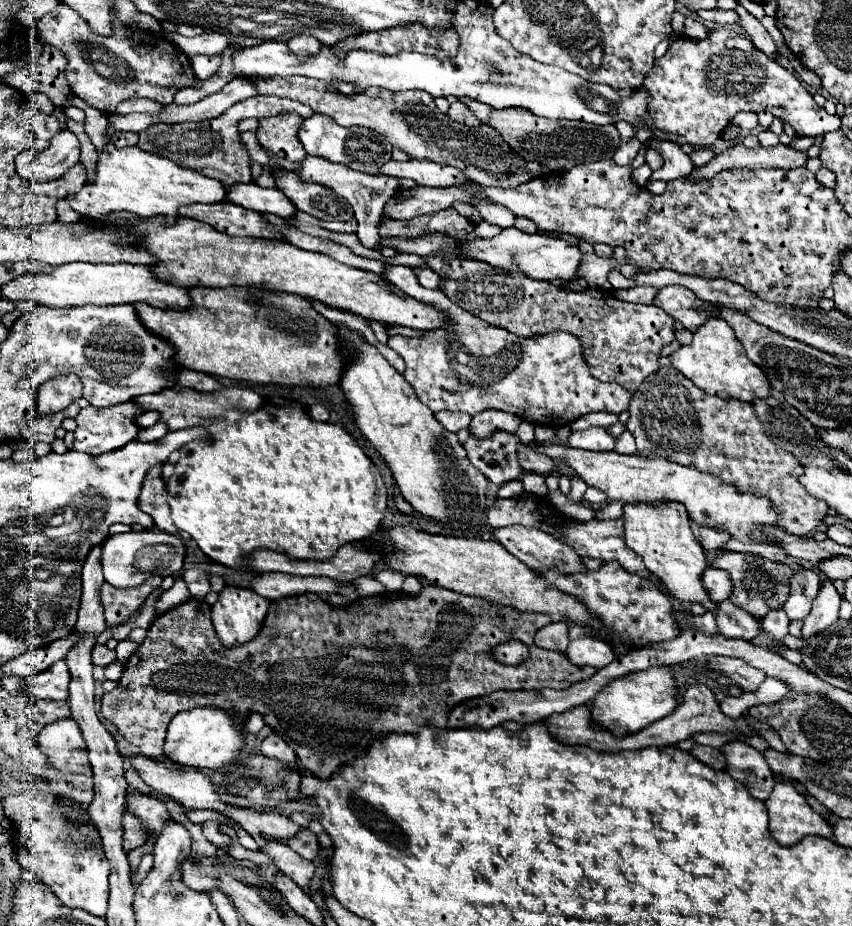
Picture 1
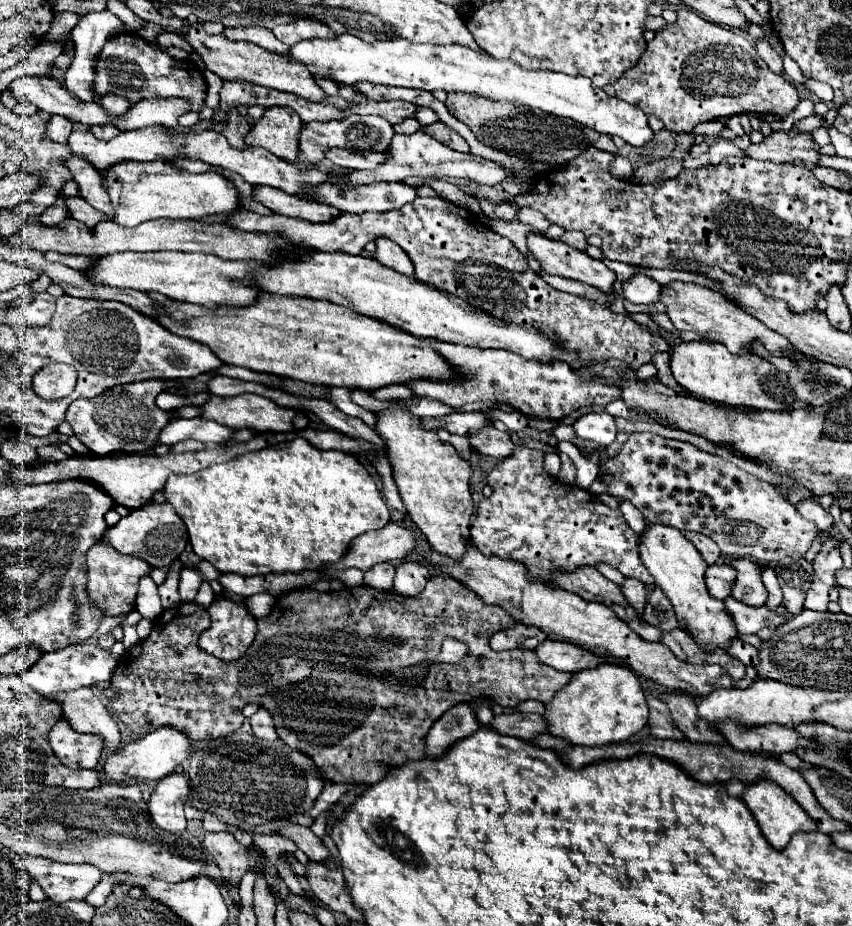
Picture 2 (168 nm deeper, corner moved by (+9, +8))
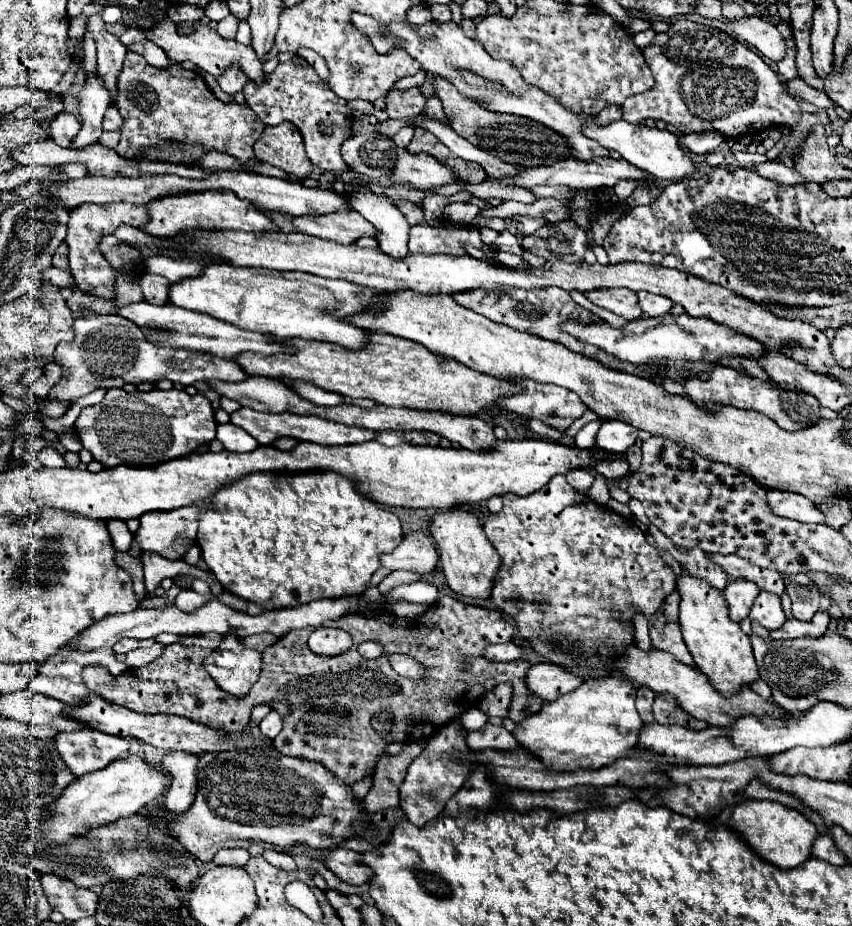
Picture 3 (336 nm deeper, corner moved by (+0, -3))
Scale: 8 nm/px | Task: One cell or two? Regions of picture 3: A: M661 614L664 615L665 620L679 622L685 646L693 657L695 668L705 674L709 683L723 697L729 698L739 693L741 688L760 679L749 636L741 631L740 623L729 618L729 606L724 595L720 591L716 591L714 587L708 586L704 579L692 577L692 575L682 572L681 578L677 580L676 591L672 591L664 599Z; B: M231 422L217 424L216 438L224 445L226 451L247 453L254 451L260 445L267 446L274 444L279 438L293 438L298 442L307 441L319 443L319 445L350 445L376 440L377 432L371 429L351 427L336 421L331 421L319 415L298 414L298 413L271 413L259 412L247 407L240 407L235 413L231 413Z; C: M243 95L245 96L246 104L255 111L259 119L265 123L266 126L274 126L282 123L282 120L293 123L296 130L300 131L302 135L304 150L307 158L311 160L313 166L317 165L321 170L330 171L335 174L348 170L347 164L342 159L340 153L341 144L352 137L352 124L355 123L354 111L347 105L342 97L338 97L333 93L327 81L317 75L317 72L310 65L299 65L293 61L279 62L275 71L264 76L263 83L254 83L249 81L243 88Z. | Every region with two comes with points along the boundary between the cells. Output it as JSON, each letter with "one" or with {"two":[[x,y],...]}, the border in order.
{"A":{"two":[[676,591],[680,595],[678,621]]},"B":{"two":[[229,422],[240,426],[260,444]]},"C":"one"}

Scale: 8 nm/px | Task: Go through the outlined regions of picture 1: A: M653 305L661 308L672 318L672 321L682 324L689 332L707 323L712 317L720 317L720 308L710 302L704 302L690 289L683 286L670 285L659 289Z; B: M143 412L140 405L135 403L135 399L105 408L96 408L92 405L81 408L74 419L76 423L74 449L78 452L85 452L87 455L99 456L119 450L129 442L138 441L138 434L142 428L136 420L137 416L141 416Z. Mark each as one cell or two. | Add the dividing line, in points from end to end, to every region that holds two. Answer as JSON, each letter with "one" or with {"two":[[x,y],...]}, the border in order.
{"A":"one","B":"one"}

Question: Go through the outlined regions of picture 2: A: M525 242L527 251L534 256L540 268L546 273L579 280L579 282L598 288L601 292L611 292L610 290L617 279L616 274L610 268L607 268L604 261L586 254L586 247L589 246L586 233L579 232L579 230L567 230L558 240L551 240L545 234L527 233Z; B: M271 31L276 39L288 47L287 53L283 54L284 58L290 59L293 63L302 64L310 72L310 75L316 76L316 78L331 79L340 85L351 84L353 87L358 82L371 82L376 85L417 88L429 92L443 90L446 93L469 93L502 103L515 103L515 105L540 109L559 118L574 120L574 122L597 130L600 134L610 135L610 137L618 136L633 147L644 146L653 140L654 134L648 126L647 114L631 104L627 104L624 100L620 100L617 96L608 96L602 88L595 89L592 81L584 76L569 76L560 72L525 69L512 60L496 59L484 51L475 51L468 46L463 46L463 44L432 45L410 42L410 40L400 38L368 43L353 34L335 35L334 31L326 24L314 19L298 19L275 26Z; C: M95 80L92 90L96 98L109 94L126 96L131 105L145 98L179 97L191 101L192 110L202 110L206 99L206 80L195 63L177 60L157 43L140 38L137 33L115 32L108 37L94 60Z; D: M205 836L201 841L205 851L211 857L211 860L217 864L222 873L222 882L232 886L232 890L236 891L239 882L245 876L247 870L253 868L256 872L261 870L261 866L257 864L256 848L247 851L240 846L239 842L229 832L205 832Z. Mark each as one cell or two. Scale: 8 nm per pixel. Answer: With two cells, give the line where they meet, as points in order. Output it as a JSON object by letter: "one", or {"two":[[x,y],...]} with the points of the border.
{"A":{"two":[[559,239],[572,246],[584,251]]},"B":{"two":[[335,36],[302,39],[288,48]]},"C":"one","D":"one"}

